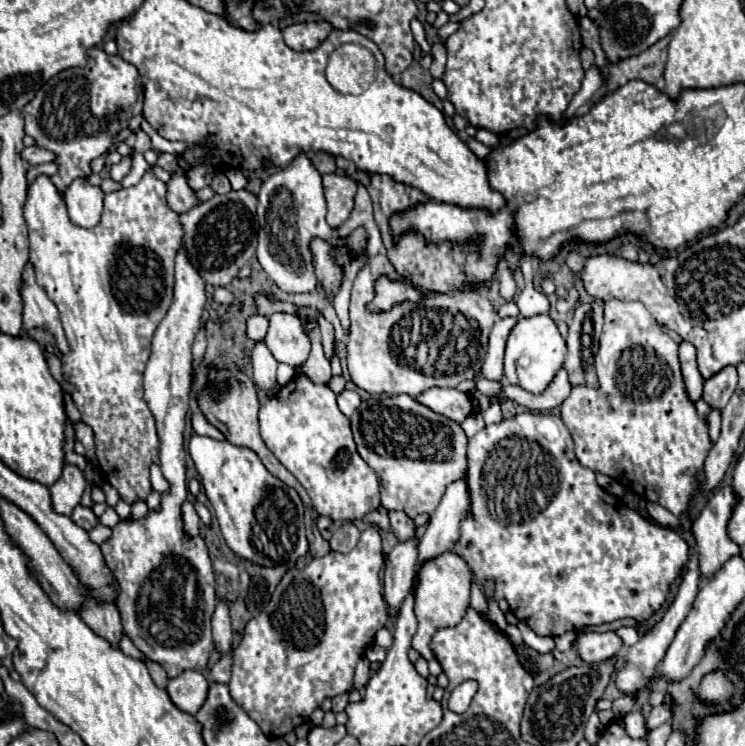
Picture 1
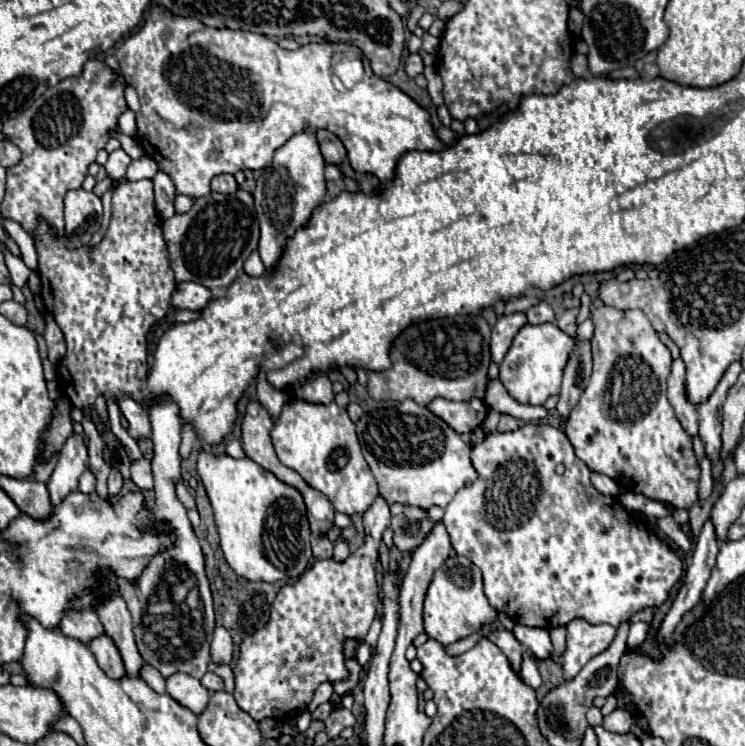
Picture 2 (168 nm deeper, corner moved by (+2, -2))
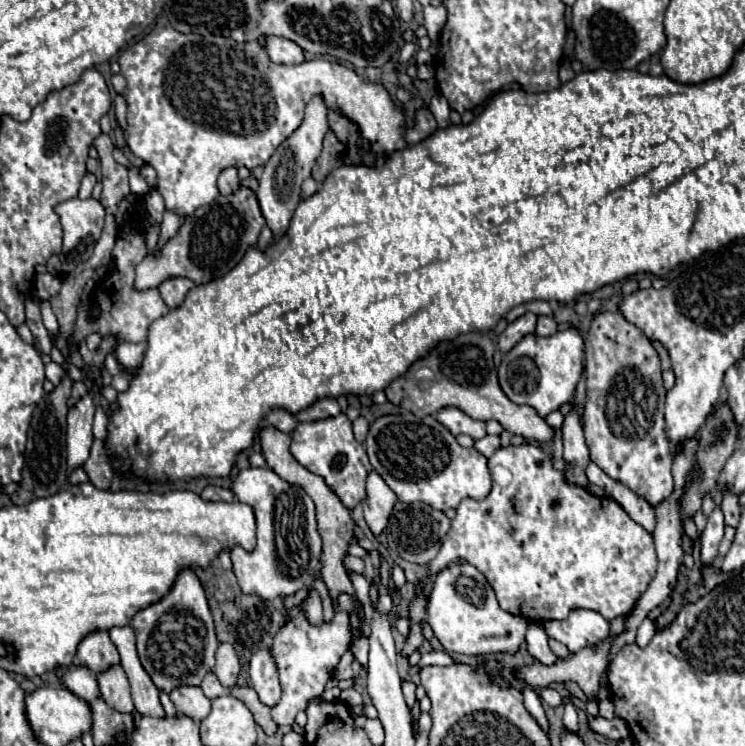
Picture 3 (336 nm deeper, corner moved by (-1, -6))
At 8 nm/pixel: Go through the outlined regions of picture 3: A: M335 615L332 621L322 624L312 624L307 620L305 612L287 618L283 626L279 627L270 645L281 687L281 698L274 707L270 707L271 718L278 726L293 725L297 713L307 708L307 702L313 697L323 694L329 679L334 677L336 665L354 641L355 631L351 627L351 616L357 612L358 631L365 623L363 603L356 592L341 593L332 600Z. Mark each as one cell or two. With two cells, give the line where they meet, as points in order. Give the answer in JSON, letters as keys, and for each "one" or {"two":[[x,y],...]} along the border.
{"A":"one"}

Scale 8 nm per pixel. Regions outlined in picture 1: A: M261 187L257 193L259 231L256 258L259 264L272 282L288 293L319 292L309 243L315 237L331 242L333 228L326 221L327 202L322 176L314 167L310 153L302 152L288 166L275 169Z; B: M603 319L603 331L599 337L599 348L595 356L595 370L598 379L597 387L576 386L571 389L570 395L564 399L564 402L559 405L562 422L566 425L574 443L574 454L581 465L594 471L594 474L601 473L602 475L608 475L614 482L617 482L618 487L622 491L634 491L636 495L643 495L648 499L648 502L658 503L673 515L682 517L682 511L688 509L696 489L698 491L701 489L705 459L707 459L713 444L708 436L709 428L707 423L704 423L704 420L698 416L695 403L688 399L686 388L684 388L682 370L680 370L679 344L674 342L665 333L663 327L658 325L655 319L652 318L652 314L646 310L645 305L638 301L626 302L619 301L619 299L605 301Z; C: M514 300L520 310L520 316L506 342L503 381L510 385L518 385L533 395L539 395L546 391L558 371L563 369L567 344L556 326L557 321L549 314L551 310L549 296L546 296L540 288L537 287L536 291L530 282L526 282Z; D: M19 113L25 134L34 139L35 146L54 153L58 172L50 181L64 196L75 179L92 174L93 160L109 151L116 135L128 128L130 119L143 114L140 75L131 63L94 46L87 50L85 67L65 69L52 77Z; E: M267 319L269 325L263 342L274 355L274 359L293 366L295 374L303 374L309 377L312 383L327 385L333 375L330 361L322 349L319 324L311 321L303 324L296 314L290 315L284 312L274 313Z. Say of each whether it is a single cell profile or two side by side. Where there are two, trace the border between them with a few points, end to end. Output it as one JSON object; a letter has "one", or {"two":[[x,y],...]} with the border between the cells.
{"A":"one","B":"one","C":{"two":[[548,314],[534,314],[520,316]]},"D":"one","E":{"two":[[304,324],[304,331],[310,340],[310,349],[307,357],[300,364],[293,366]]}}

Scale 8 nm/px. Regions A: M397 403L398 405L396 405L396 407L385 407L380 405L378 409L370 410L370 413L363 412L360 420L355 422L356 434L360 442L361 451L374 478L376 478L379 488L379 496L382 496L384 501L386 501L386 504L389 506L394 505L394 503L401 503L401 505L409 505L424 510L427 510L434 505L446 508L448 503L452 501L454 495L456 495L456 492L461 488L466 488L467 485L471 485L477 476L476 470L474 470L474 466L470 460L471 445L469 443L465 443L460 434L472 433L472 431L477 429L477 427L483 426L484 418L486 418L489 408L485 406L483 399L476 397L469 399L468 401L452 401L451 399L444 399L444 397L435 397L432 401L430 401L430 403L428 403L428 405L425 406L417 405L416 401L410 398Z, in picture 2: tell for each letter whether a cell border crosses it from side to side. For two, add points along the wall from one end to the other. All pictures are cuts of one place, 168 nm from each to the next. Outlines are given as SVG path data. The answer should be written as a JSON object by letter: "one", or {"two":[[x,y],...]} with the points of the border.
{"A":{"two":[[424,406],[445,420],[459,434]]}}

